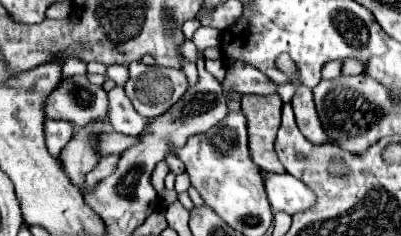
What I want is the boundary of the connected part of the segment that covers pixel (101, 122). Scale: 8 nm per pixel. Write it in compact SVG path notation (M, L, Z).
M98 118L90 124L86 124L84 128L80 128L72 140L68 142L68 146L64 148L64 152L60 154L60 160L64 164L64 170L68 172L68 178L78 184L84 182L84 176L94 170L100 162L100 152L98 152L98 140L102 134L112 132L112 126L108 122L108 118Z

